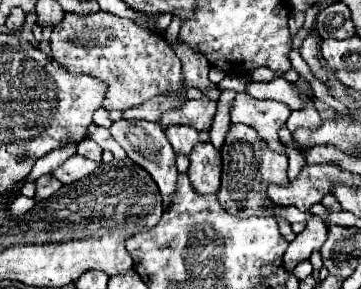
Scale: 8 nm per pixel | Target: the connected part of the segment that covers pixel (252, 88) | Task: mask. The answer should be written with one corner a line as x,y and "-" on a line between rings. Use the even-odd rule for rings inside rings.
274,78
272,82
260,84
260,82
248,82
246,92
254,98
262,98
262,100
280,100
284,104
288,104
292,110
300,110
302,108
302,100
296,94
296,90
284,80
284,78

